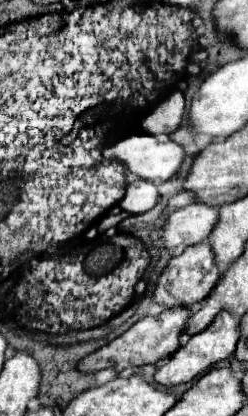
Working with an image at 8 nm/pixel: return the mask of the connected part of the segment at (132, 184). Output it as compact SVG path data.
M129 178L125 198L121 200L121 208L131 214L143 214L149 212L159 200L159 190L155 182L141 180L141 178Z

